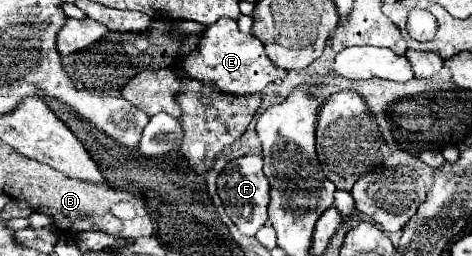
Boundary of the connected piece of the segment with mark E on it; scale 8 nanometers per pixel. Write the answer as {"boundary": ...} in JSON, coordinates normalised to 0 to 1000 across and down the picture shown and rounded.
{"boundary":[[[470,70],[436,109],[424,188],[386,242],[386,273],[415,313],[436,328],[458,328],[466,352],[487,367],[538,367],[555,359],[572,320],[602,305],[610,281],[581,258],[581,242],[559,211],[559,180],[534,133],[513,133],[500,78]]]}

